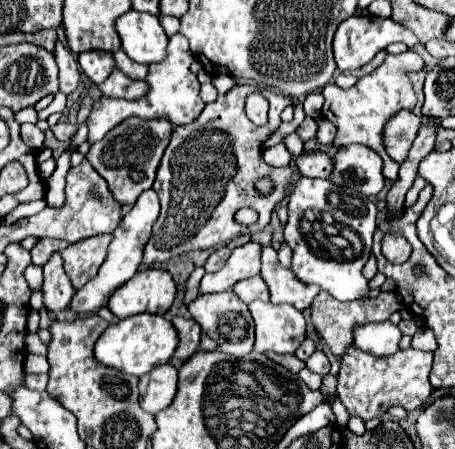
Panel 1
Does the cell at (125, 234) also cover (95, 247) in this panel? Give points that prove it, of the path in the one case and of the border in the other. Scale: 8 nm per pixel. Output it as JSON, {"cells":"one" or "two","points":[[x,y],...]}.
{"cells":"two","points":[[76,291],[80,290],[89,280],[96,276],[101,264],[103,264],[107,257],[109,244],[114,238],[113,233]]}

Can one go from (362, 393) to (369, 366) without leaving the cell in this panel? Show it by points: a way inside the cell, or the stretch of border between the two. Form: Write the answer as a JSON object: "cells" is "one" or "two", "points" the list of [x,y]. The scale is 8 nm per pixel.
{"cells":"one","points":[[367,380]]}

